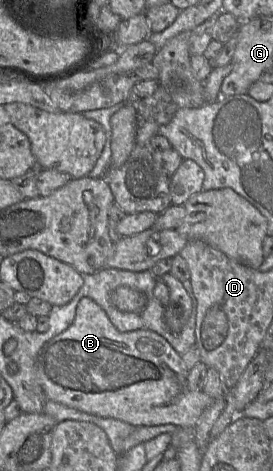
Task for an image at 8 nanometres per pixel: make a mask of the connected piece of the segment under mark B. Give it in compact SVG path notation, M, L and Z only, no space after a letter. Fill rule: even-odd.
M83 297L78 303L73 323L43 345L36 359L36 373L37 381L50 400L133 426L175 424L194 427L204 410L212 404L211 397L203 390L190 388L189 371L182 355L163 336L147 329L119 331L106 312L88 297Z

